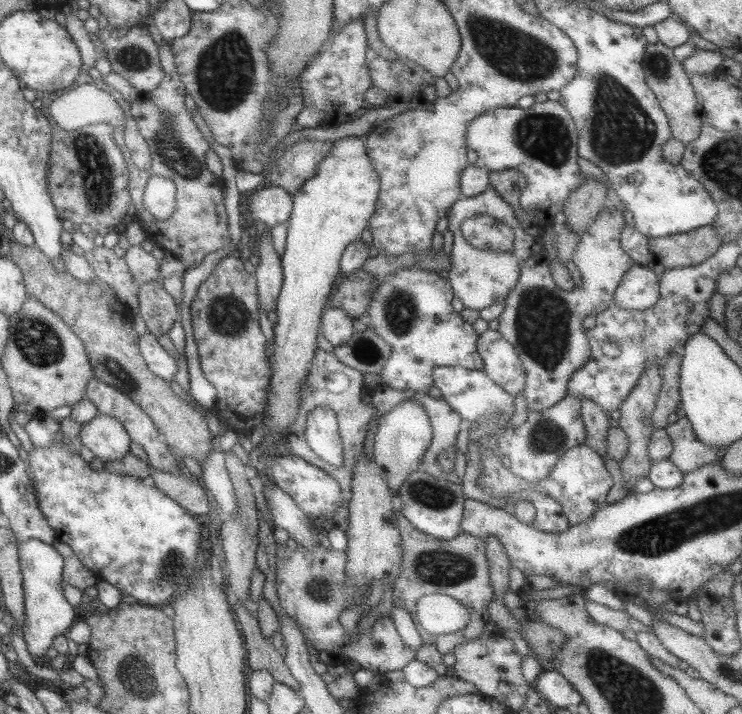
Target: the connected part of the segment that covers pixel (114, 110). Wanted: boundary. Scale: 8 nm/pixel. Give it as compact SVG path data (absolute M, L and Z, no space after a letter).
M84 83L71 90L66 90L50 102L48 113L50 114L51 120L55 122L59 128L67 131L77 130L77 128L81 128L82 126L97 123L107 123L113 126L113 130L116 131L113 139L118 143L119 150L124 153L123 132L125 128L125 114L123 114L123 110L119 108L119 104L117 104L117 101L111 94L96 88L93 84Z

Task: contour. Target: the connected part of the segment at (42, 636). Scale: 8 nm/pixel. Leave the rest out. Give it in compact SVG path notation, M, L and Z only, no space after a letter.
M25 539L16 543L21 570L25 621L20 636L24 638L27 651L36 663L46 663L45 651L53 638L64 635L73 625L75 612L61 591L62 556L50 543L37 539Z

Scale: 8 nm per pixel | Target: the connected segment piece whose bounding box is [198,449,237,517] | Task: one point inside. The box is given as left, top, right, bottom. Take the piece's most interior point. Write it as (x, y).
(214, 478)

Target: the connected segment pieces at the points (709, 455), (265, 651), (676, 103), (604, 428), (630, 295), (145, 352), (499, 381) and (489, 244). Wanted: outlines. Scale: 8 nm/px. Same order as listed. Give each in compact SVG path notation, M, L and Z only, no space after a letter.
M685 416L678 418L674 424L667 424L664 430L672 442L672 451L668 459L683 474L690 473L699 466L719 463L725 454L725 449L713 445L703 445L701 441L697 440Z
M233 604L232 611L241 626L242 640L246 652L246 663L251 671L265 670L275 682L289 686L293 691L300 689L299 682L289 673L282 656L274 650L270 640L260 634L258 621L252 618L243 604Z
M659 41L653 44L647 42L642 58L642 70L644 71L645 84L655 94L661 110L668 118L669 130L673 134L672 138L685 145L698 138L703 119L697 110L698 104L689 76L683 70L682 63L673 56L673 49Z
M579 400L581 421L585 428L585 445L595 450L599 456L607 456L606 434L612 425L609 415L593 401Z
M634 262L615 290L612 305L632 311L642 311L653 306L659 296L657 276L651 269Z
M145 333L139 337L139 350L147 368L159 378L170 382L174 378L176 360L157 342L155 335Z
M487 329L477 336L475 342L475 350L481 357L482 370L493 380L499 388L503 388L505 392L513 397L523 390L525 386L525 371L523 370L522 362L519 360L517 353L511 343L507 342L498 330Z
M478 215L463 220L460 231L467 243L482 251L509 253L513 247L513 229L488 215Z

